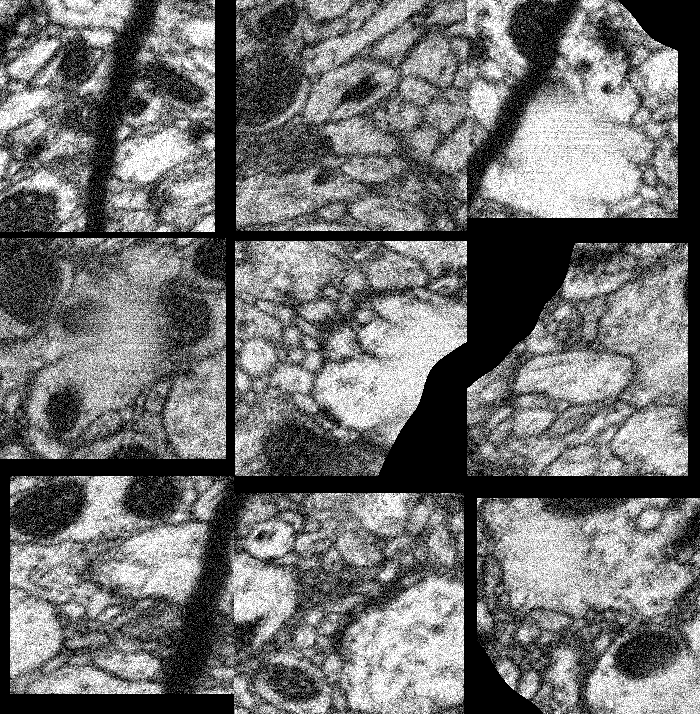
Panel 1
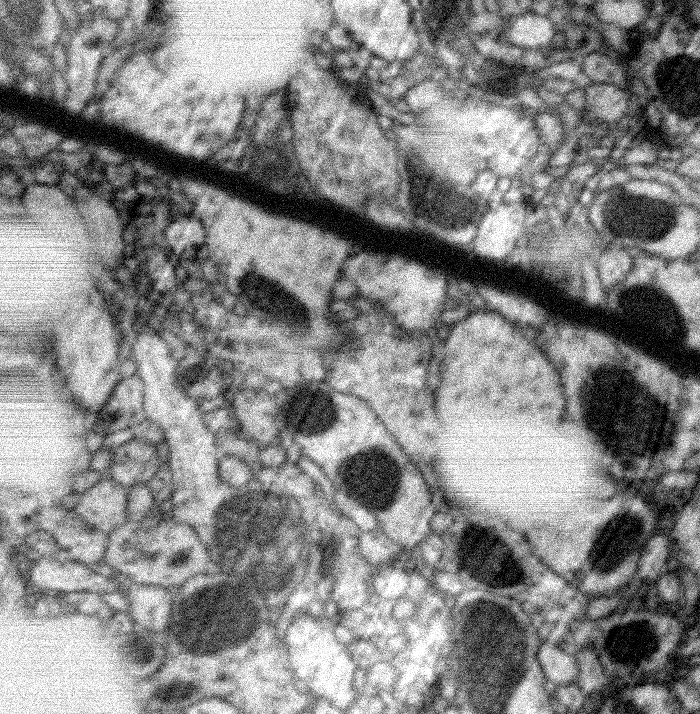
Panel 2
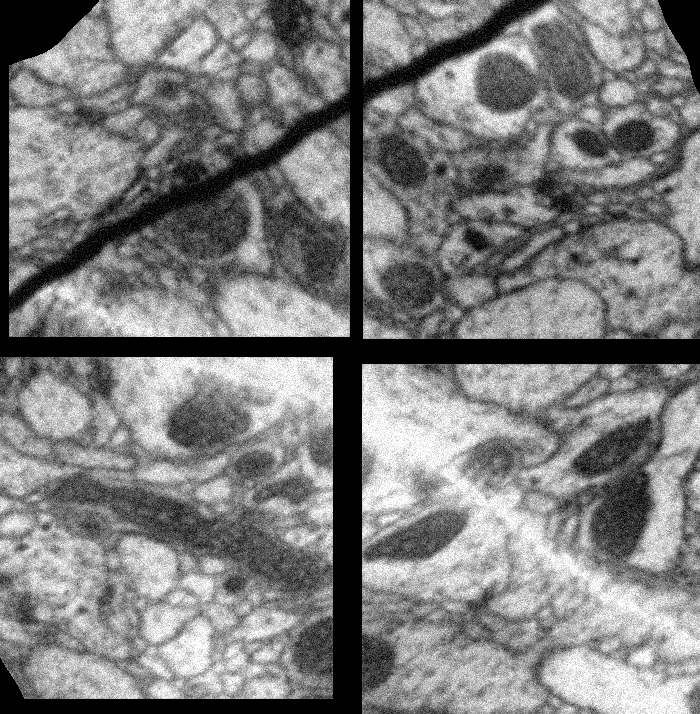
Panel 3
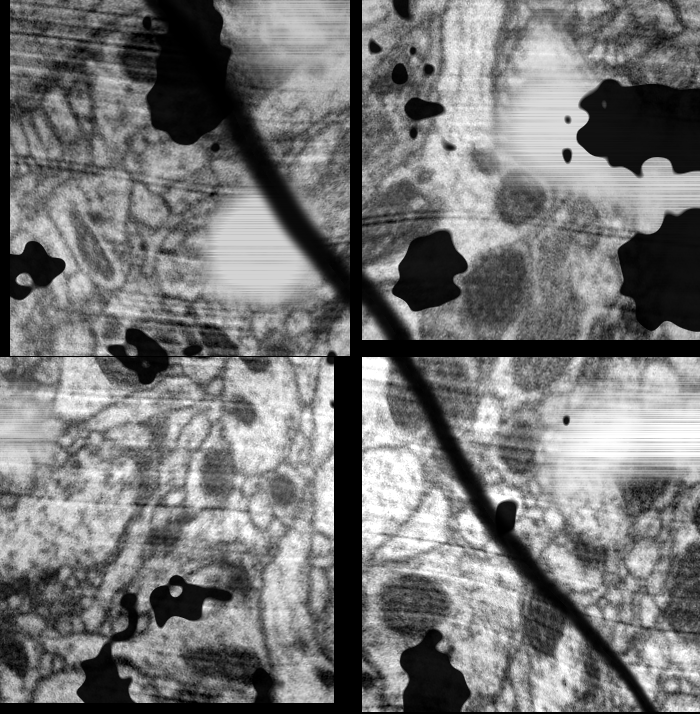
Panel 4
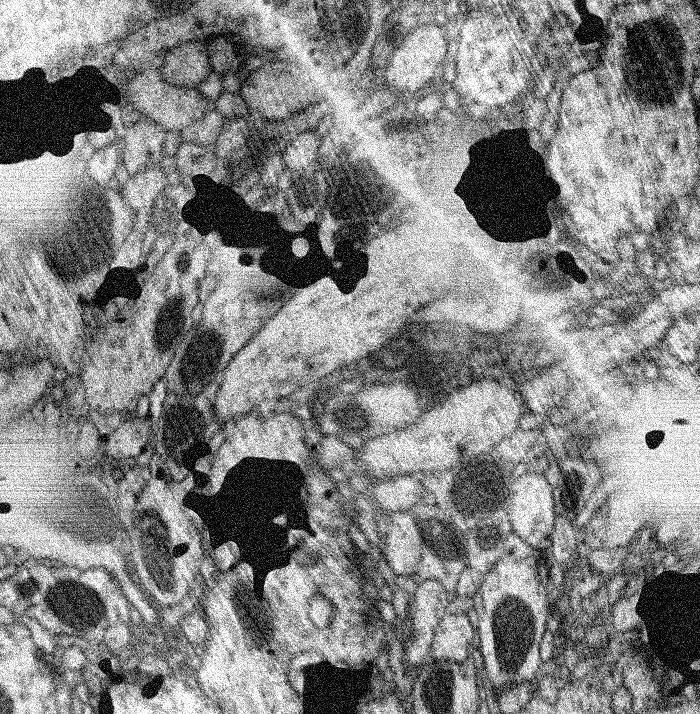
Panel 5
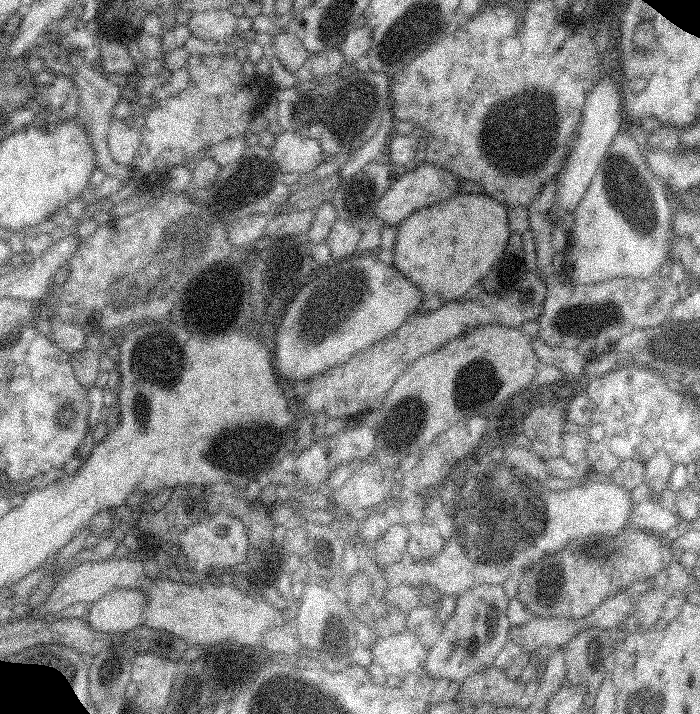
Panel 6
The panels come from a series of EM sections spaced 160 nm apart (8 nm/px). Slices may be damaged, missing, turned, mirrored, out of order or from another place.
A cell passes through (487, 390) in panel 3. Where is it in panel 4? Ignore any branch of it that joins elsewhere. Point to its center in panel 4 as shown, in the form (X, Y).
(373, 497)

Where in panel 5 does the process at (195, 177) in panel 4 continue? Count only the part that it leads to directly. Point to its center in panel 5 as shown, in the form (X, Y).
(236, 132)

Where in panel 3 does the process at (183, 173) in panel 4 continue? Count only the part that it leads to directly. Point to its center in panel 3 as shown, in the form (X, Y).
(191, 654)

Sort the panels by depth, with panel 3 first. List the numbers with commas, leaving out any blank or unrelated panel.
3, 5, 1, 2, 6, 4

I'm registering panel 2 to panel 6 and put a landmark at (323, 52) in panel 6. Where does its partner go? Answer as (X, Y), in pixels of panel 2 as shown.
(604, 219)

